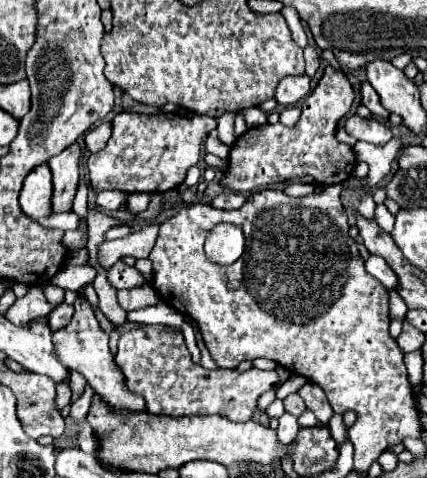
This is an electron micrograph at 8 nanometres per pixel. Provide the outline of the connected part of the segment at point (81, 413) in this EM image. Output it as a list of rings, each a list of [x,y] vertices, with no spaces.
[[[87,386],[87,388],[85,388],[85,394],[83,394],[77,402],[71,404],[71,414],[69,414],[69,418],[71,418],[71,422],[73,422],[75,428],[77,428],[77,420],[87,420],[87,410],[89,410],[91,394],[93,394],[93,390]]]

